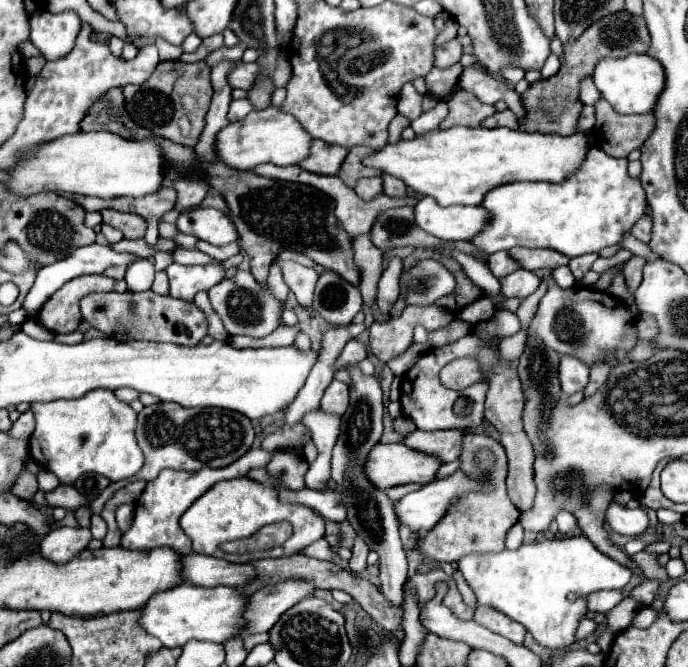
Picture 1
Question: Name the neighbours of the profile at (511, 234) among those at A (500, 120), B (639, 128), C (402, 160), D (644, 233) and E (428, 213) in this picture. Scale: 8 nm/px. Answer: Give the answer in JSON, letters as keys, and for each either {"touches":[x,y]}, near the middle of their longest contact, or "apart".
{"A":"apart","B":{"touches":[608,153]},"C":{"touches":[536,181]},"D":{"touches":[636,221]},"E":{"touches":[486,223]}}

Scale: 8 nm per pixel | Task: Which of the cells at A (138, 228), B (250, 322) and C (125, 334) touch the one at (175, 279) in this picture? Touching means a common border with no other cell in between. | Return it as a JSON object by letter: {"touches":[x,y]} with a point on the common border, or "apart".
{"A":"apart","B":{"touches":[215,284]},"C":{"touches":[179,299]}}

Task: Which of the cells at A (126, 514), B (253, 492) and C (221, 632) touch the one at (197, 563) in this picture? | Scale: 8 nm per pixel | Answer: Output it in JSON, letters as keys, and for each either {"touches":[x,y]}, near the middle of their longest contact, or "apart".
{"A":"apart","B":{"touches":[234,562]},"C":{"touches":[208,587]}}

